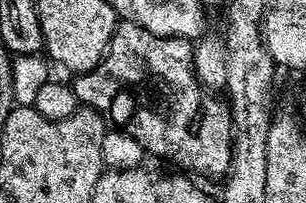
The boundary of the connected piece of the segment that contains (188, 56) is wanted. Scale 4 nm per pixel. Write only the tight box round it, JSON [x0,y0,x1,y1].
[73,21,233,175]

